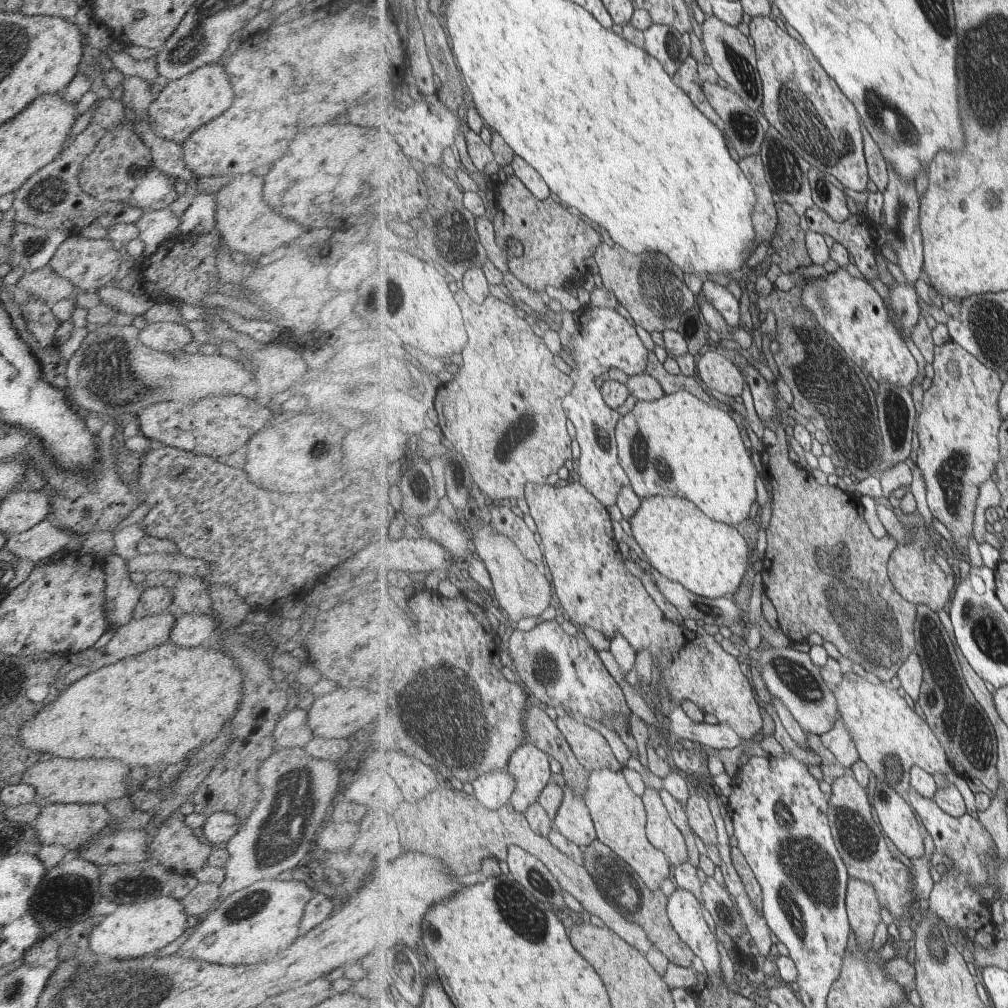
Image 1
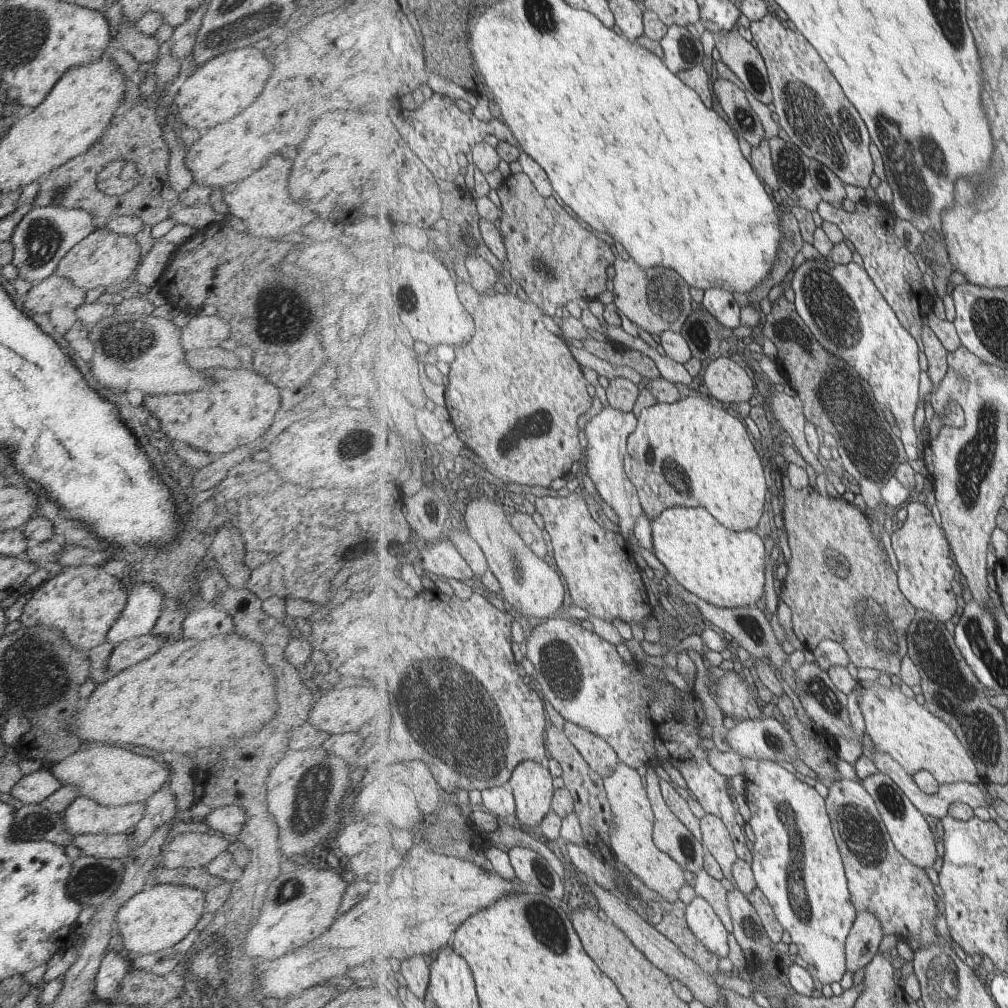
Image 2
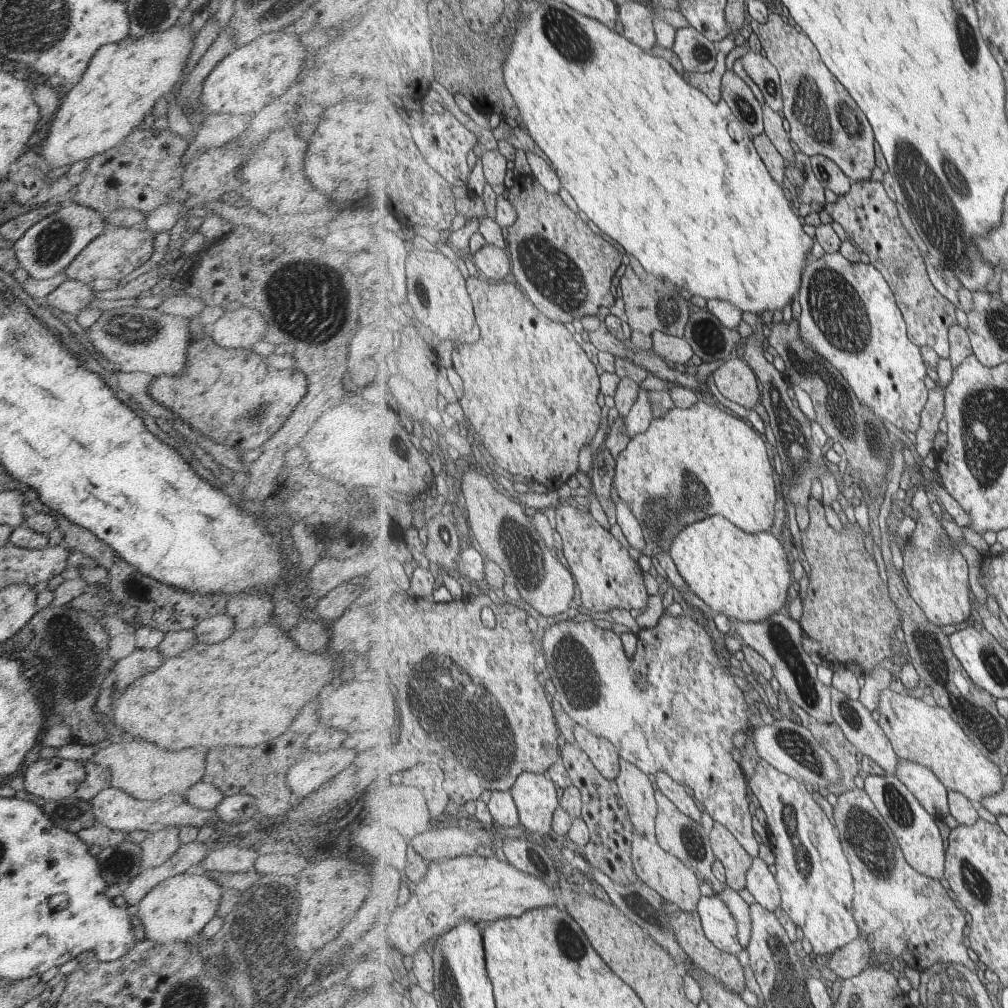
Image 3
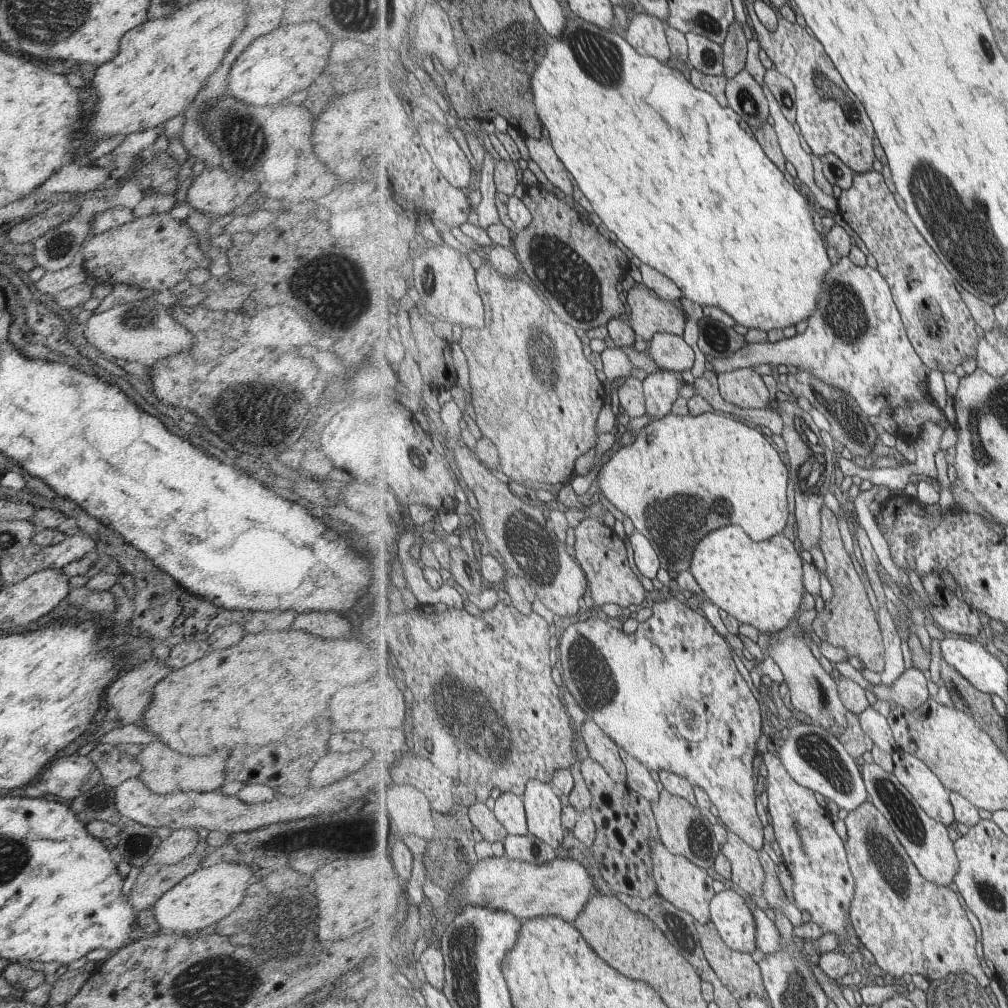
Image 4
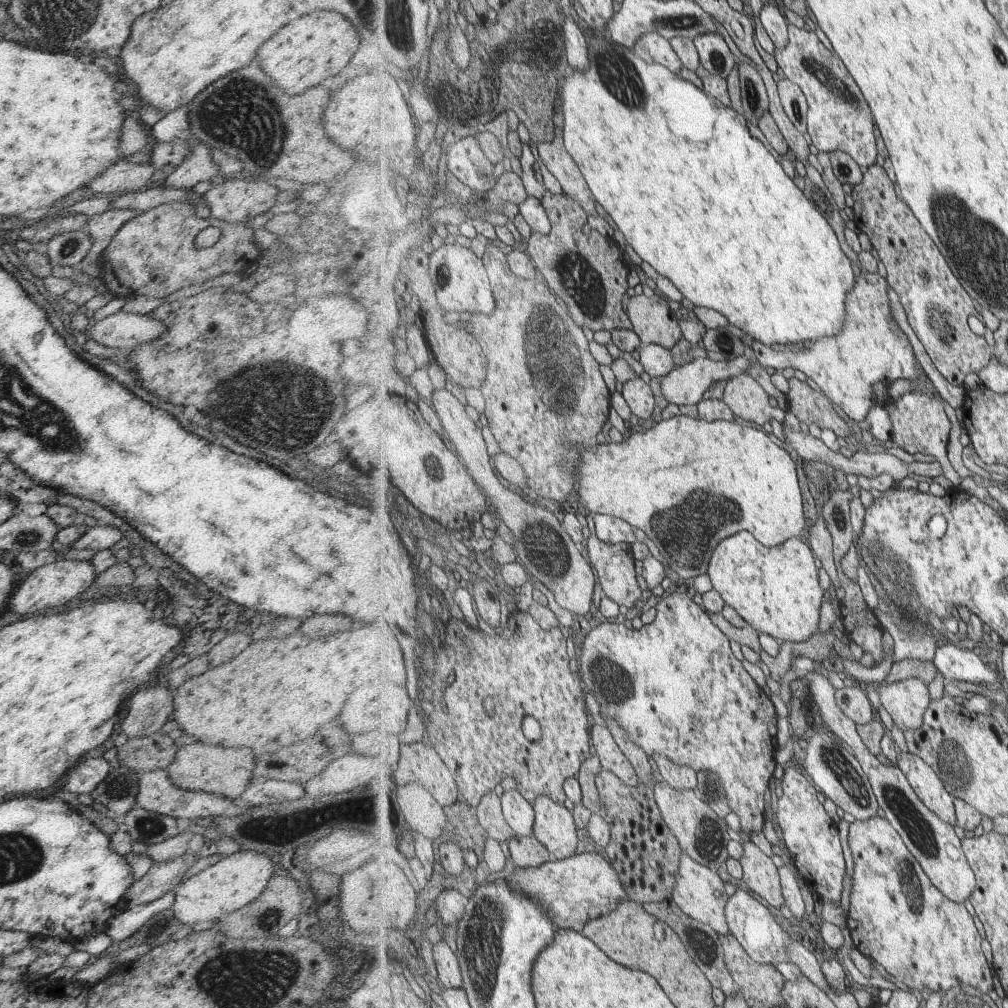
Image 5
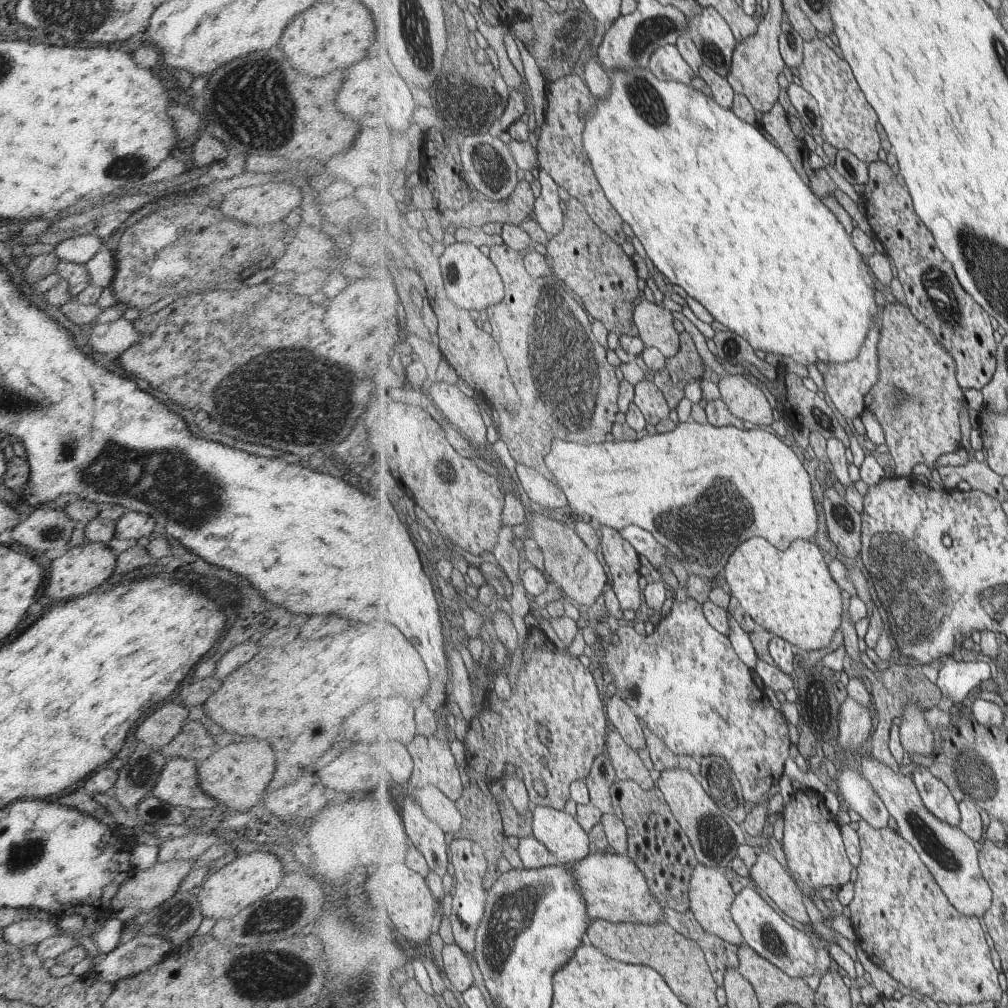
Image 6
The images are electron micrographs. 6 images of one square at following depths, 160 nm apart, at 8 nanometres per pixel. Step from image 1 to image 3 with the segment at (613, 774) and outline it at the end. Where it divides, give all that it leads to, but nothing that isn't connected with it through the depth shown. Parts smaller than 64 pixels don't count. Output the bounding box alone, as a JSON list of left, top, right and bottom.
[615,759,703,913]

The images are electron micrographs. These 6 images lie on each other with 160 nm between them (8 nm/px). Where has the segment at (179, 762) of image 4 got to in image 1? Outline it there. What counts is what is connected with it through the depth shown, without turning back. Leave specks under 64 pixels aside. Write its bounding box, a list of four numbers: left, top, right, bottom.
[20,758,129,805]

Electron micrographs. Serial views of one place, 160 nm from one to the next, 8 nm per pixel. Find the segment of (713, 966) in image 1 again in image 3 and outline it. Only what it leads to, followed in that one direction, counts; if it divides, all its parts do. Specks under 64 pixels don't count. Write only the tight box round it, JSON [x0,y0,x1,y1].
[697,892,744,955]

